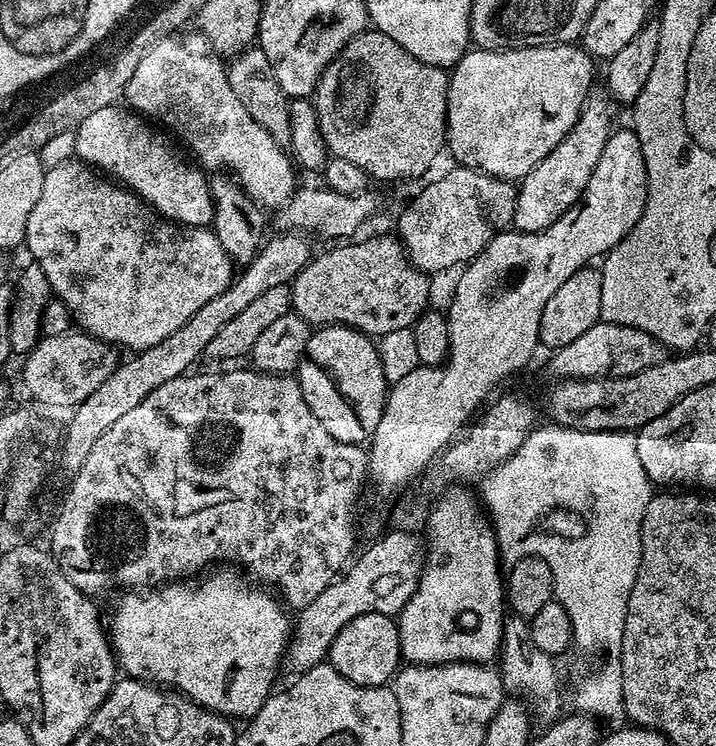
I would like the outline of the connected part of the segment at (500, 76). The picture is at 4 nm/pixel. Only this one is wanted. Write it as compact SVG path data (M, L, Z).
M579 43L570 44L543 44L533 48L505 48L503 50L469 50L464 53L464 57L458 61L451 69L448 77L448 134L446 137L447 151L452 151L452 156L457 165L466 168L478 168L480 171L490 174L491 176L501 176L503 180L519 182L523 180L566 134L570 134L572 121L577 120L580 111L584 109L584 103L588 100L592 88L592 64L593 57L584 51Z

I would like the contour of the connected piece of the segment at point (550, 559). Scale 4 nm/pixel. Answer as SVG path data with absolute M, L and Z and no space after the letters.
M545 423L533 427L522 446L483 477L482 504L509 561L537 556L550 566L554 598L570 618L575 651L600 651L616 658L620 654L626 602L634 578L638 578L640 527L646 506L652 501L654 485L642 470L636 438L631 431L584 432Z

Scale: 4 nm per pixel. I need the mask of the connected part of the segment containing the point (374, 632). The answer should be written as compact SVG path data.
M373 612L370 614L358 614L358 618L346 622L346 626L342 626L342 630L338 630L338 638L334 638L326 660L327 663L334 666L334 670L338 670L338 674L342 674L342 678L346 678L358 686L383 688L395 677L402 664L400 625L393 617L386 614L374 614Z

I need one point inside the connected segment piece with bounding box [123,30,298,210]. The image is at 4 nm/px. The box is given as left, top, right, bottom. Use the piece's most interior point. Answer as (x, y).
(180, 82)

